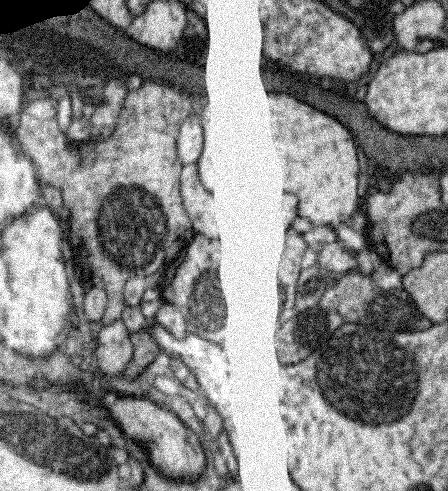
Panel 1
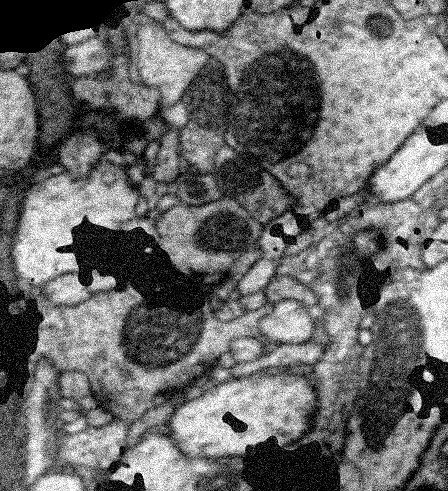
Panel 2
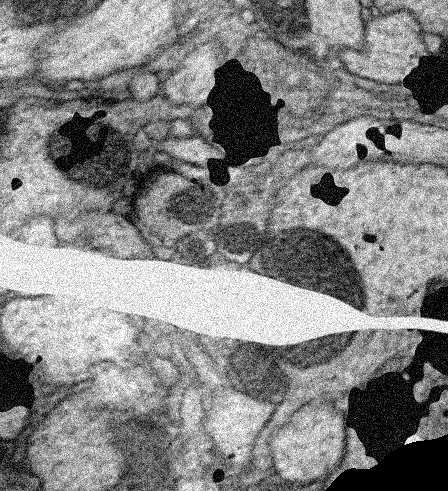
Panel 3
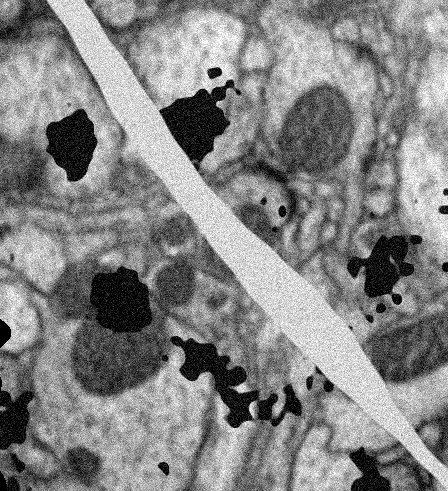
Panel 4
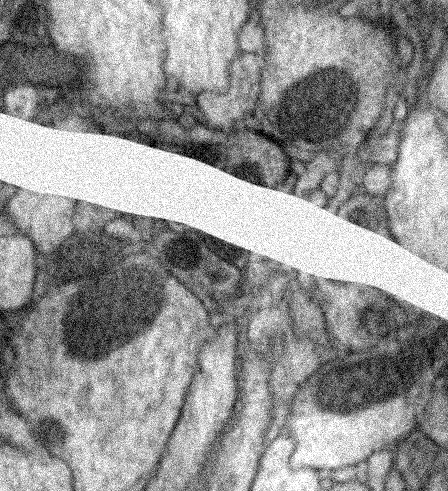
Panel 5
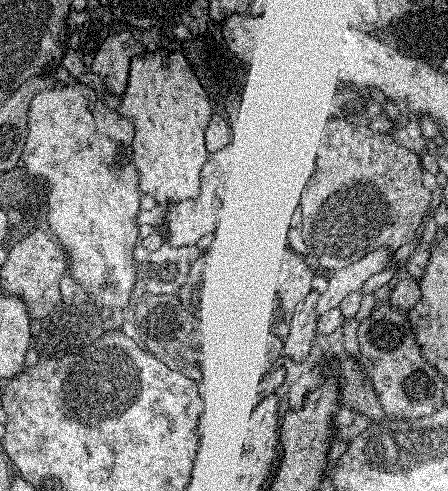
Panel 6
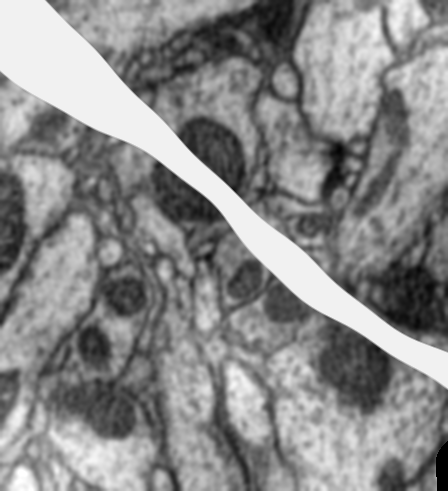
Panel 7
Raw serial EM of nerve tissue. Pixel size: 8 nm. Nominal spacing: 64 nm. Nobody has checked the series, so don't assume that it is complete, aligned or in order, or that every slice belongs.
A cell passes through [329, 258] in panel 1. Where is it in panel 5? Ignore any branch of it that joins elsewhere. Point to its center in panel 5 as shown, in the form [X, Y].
[89, 220]

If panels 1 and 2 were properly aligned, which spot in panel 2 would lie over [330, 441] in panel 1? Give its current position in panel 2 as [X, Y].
[345, 133]

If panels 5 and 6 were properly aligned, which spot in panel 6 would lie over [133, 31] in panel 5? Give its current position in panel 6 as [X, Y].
[106, 154]

